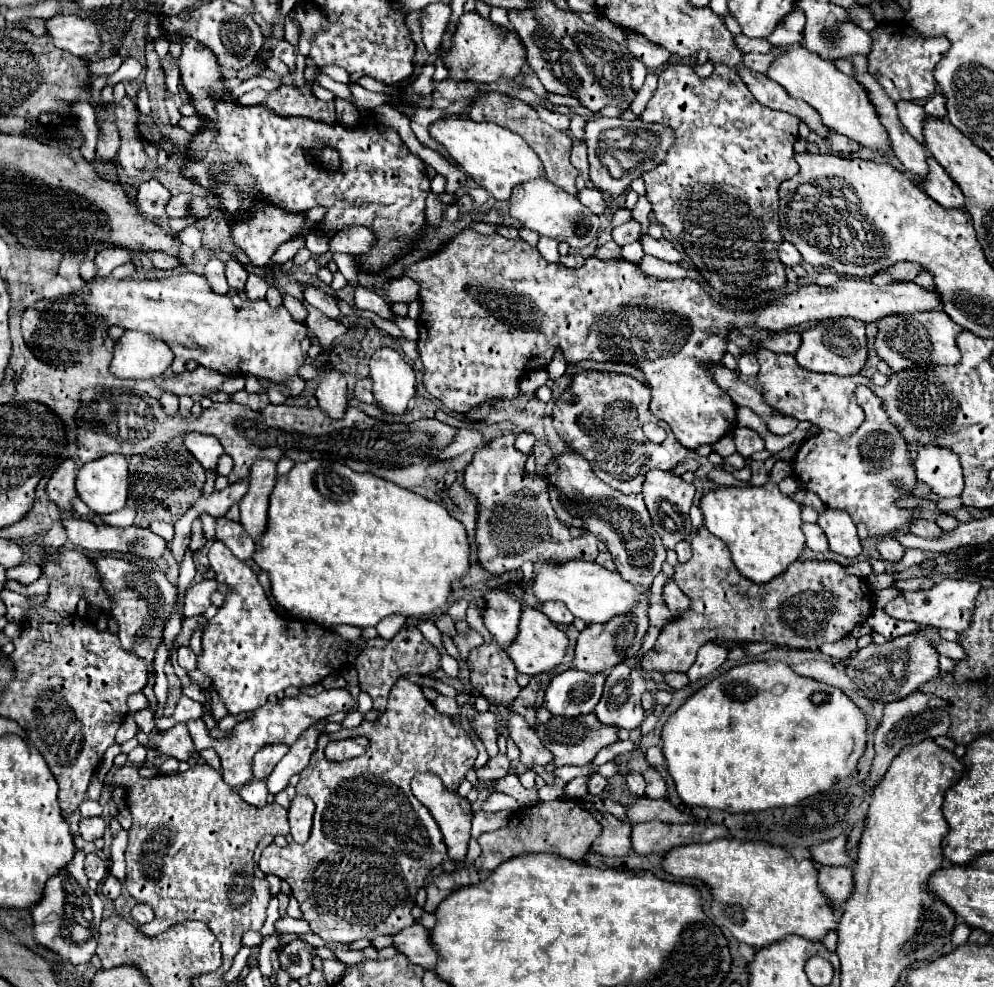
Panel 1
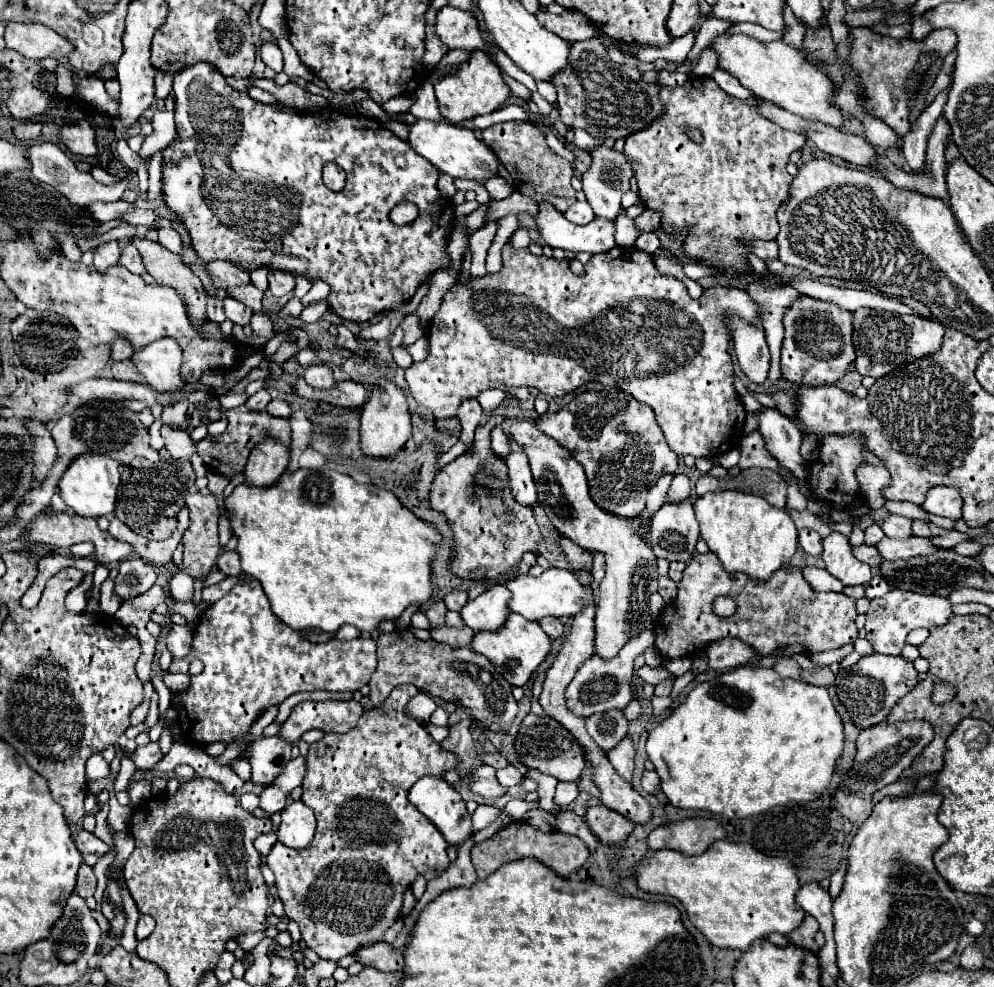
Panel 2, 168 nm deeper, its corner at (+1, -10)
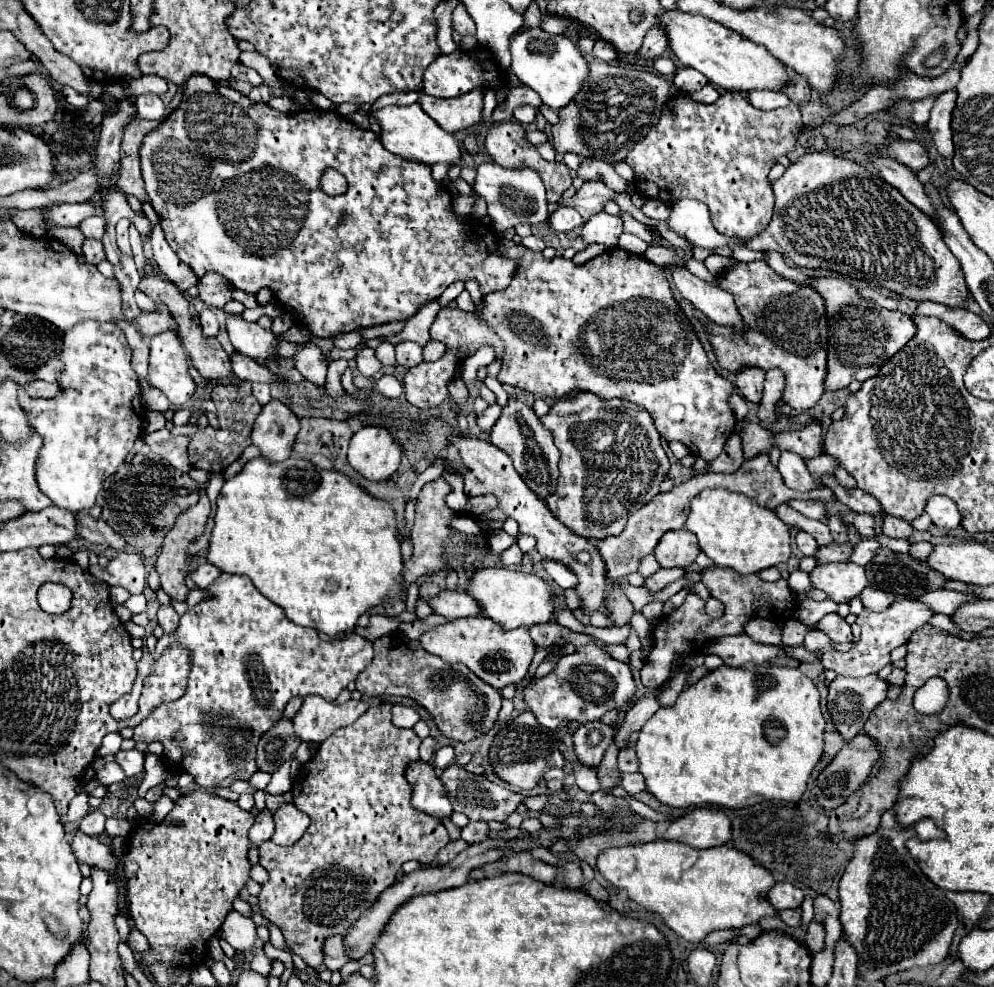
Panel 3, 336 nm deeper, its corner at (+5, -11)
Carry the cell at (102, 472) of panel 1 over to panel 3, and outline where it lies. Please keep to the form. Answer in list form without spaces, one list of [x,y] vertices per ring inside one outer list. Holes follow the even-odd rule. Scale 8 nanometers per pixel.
[[[78,322],[78,326],[74,326],[74,330],[68,330],[62,334],[62,352],[60,352],[60,360],[62,360],[62,370],[60,370],[60,378],[56,380],[58,386],[60,386],[60,394],[56,398],[32,398],[32,402],[28,406],[24,406],[24,414],[30,422],[30,426],[34,428],[36,434],[42,436],[42,450],[38,452],[38,458],[36,458],[36,466],[34,466],[34,476],[36,476],[36,482],[38,482],[38,488],[40,492],[44,492],[46,496],[50,496],[50,500],[58,506],[58,508],[64,508],[64,510],[70,510],[70,512],[80,512],[80,510],[88,510],[94,506],[96,502],[96,496],[98,492],[102,490],[102,484],[104,480],[114,474],[118,470],[118,466],[124,462],[126,454],[132,450],[136,438],[142,434],[144,430],[144,402],[142,402],[142,394],[140,394],[140,382],[138,382],[138,376],[136,372],[132,370],[132,354],[130,354],[130,346],[128,346],[128,340],[124,336],[124,332],[116,326],[116,324],[102,324],[102,322]]]

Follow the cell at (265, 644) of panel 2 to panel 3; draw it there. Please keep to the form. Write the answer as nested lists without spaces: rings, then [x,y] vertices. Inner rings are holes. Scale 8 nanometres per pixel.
[[[220,574],[212,586],[206,588],[206,594],[214,594],[212,598],[204,598],[200,604],[188,608],[188,612],[180,618],[180,624],[174,632],[164,634],[154,652],[142,650],[144,656],[138,662],[138,674],[130,692],[142,692],[142,680],[148,676],[152,660],[160,658],[164,648],[174,644],[182,644],[190,650],[192,670],[186,694],[172,704],[160,704],[144,722],[134,728],[134,742],[160,742],[164,746],[164,762],[172,766],[172,770],[180,774],[194,776],[194,784],[200,788],[228,788],[236,780],[250,780],[250,776],[258,770],[256,766],[256,746],[260,736],[270,730],[280,718],[290,698],[320,694],[326,700],[336,700],[336,696],[348,686],[348,682],[356,680],[356,676],[372,662],[372,642],[358,634],[350,634],[346,638],[322,638],[316,630],[298,626],[290,622],[280,606],[262,596],[250,578],[236,574]]]

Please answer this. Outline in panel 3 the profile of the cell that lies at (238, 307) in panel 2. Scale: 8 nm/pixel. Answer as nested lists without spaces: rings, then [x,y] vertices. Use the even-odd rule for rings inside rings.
[[[228,314],[226,330],[236,352],[250,358],[278,360],[278,340],[270,330],[264,330],[256,322],[246,322],[238,314]]]

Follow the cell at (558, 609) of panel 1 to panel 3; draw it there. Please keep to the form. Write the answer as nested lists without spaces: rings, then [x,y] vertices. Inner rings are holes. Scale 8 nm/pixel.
[[[546,622],[546,624],[532,626],[528,632],[530,632],[536,648],[550,648],[550,646],[562,646],[562,644],[569,643],[579,648],[593,642],[592,636],[566,630],[564,626],[560,626],[556,622]]]

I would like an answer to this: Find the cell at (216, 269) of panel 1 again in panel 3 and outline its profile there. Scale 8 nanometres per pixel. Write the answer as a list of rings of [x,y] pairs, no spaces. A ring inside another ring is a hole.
[[[204,310],[200,314],[200,328],[202,328],[204,336],[210,336],[210,338],[218,336],[218,320],[210,310]]]

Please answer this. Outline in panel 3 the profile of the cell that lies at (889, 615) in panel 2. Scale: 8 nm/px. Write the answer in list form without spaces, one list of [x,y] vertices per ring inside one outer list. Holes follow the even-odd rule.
[[[900,598],[896,600],[886,612],[868,612],[864,610],[862,614],[858,614],[856,624],[862,626],[862,636],[860,642],[848,650],[848,652],[824,652],[820,656],[820,664],[824,666],[824,670],[834,670],[836,674],[842,676],[868,676],[868,674],[876,674],[880,668],[884,668],[890,662],[890,652],[902,644],[908,642],[908,638],[912,636],[912,632],[916,632],[920,626],[924,626],[930,618],[934,616],[934,612],[924,606],[918,600],[910,600],[910,598]]]

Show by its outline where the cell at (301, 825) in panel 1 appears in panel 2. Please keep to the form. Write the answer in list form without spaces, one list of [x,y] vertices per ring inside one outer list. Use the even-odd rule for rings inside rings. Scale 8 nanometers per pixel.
[[[292,801],[282,811],[282,823],[278,827],[278,841],[292,849],[306,849],[314,839],[316,817],[302,801]]]

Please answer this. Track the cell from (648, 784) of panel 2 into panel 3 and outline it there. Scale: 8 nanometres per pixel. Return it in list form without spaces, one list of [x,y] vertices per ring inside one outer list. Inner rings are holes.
[[[636,772],[636,774],[622,774],[620,786],[622,786],[628,794],[632,794],[632,796],[638,794],[638,792],[642,792],[642,790],[646,790],[644,776],[642,776],[640,772]]]

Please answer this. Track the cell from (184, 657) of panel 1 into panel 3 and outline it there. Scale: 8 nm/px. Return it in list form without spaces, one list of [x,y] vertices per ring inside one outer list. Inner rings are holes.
[[[160,606],[158,608],[158,624],[164,628],[164,632],[172,632],[178,626],[178,614],[172,610],[172,606]]]

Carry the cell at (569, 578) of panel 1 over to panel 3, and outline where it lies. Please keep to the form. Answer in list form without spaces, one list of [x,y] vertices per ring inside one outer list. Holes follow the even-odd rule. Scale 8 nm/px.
[[[500,566],[500,568],[478,568],[470,576],[470,586],[466,590],[480,606],[482,616],[494,620],[502,630],[514,630],[518,626],[530,628],[534,624],[544,624],[550,620],[554,610],[554,596],[550,586],[536,578],[532,572],[522,572],[518,568]]]

